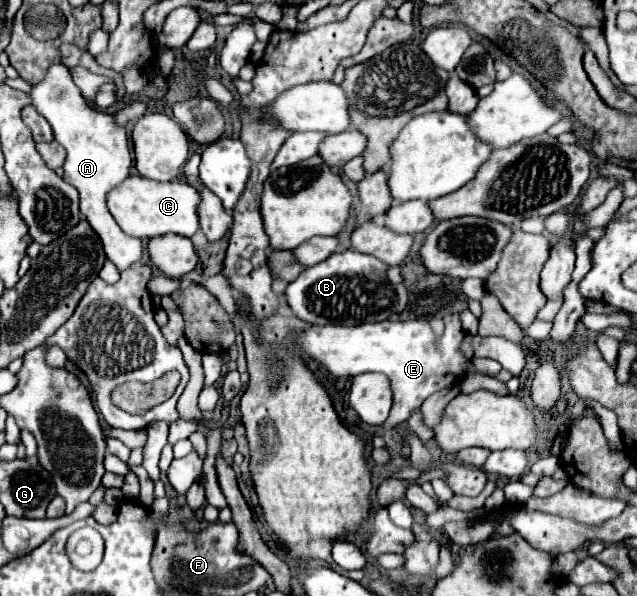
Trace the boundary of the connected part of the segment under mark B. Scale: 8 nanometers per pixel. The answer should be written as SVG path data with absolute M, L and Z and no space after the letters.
M353 249L335 253L329 259L307 267L287 285L285 297L293 313L311 325L357 325L367 321L385 321L407 307L409 291L399 267L389 267L373 255Z

